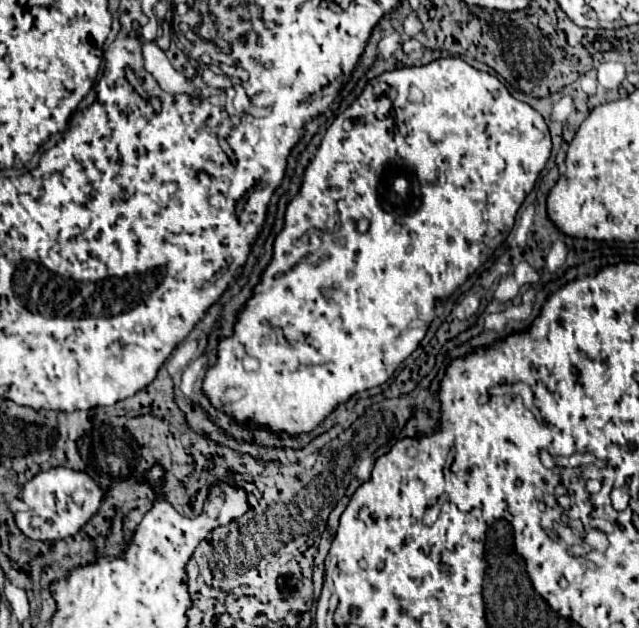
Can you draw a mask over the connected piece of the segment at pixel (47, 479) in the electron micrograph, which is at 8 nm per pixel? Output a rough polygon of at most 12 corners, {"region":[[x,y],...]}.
{"region":[[54,467],[30,479],[16,525],[30,539],[66,539],[108,489]]}

